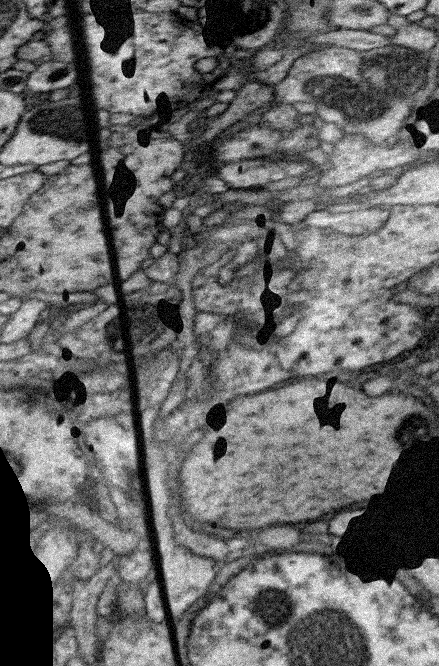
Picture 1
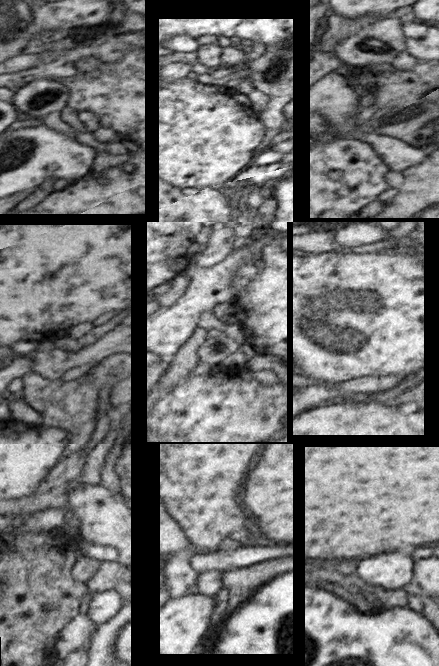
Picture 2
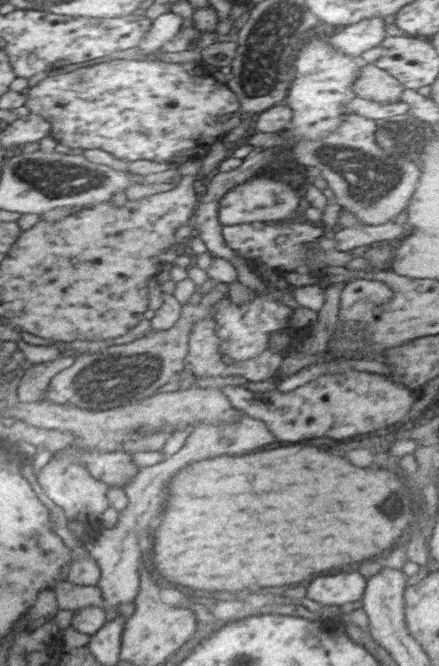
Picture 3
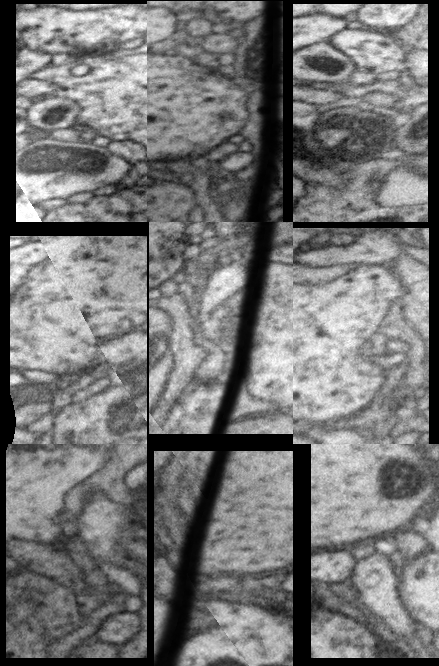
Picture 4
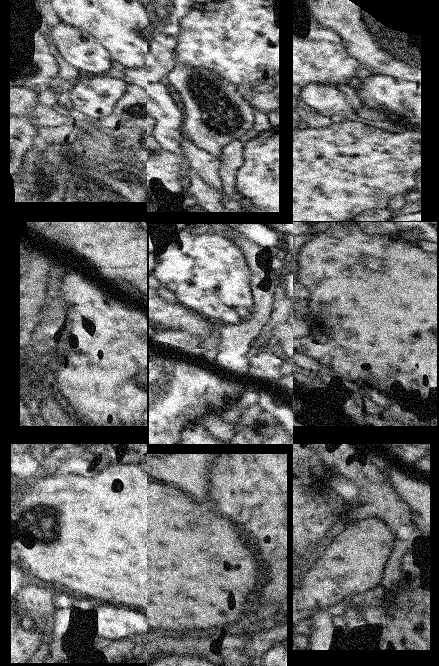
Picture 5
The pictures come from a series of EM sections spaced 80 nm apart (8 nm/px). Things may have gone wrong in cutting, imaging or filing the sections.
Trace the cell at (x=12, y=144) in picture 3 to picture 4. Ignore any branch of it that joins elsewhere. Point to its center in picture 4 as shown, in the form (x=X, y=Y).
(x=57, y=113)

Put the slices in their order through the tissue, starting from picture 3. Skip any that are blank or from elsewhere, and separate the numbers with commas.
3, 1, 4, 5, 2

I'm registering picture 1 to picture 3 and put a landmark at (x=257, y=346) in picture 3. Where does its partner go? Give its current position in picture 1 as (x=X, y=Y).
(x=257, y=287)

